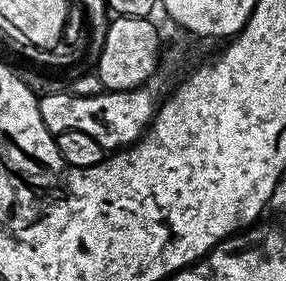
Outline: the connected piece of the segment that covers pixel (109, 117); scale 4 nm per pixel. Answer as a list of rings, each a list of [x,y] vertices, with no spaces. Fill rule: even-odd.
[[[149,87],[134,88],[131,92],[96,93],[95,96],[73,96],[68,90],[65,92],[50,92],[39,99],[40,118],[44,118],[44,126],[52,133],[64,130],[80,130],[96,142],[104,150],[121,150],[130,147],[145,134],[156,111],[156,100],[149,92]]]

